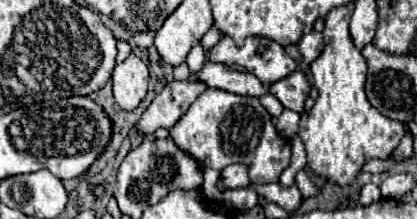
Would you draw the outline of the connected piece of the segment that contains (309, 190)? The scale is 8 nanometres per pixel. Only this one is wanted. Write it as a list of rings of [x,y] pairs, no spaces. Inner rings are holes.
[[[304,169],[298,171],[298,175],[296,175],[296,185],[298,185],[298,189],[300,189],[300,193],[302,193],[304,197],[314,197],[314,195],[320,193],[320,187],[318,187],[314,181],[308,179],[308,175],[306,175]]]

